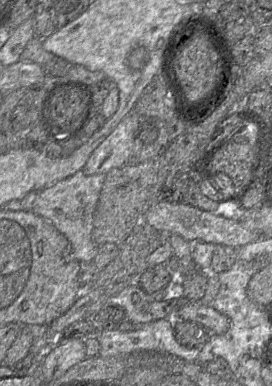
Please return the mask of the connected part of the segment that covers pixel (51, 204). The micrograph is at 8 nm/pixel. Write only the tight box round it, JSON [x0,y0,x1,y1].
[32,171,105,262]

